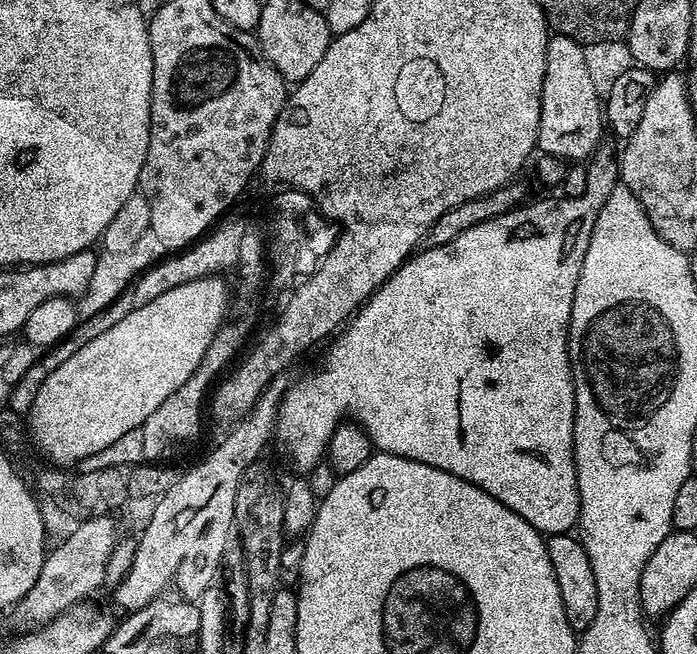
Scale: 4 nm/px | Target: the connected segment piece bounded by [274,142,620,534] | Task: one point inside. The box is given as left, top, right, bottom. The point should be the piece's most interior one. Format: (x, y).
(460, 361)

